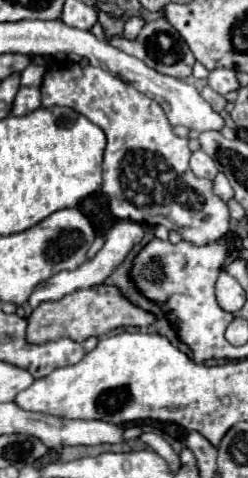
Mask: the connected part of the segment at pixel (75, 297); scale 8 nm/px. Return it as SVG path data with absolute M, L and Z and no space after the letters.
M95 285L91 289L75 291L65 295L59 301L45 301L29 315L27 325L27 339L29 343L41 345L47 341L55 341L61 337L69 337L73 341L85 341L87 337L105 335L117 327L147 327L155 323L155 315L133 305L117 287L113 285Z

